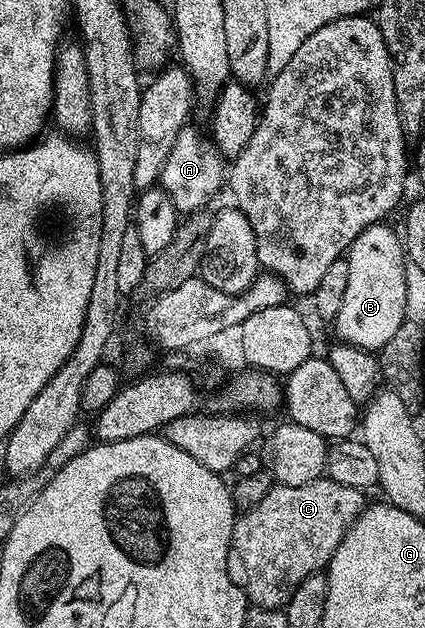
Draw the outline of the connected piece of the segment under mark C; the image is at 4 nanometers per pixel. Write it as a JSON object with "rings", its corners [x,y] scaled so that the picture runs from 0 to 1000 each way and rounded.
{"rings":[[[758,761],[713,774],[652,771],[633,779],[628,793],[609,806],[569,814],[548,830],[546,877],[567,890],[567,904],[576,909],[572,935],[579,951],[598,968],[659,968],[704,939],[704,927],[744,911],[765,911],[779,889],[807,863],[812,847],[833,826],[864,807],[861,785],[847,777],[807,774],[798,768]]]}

